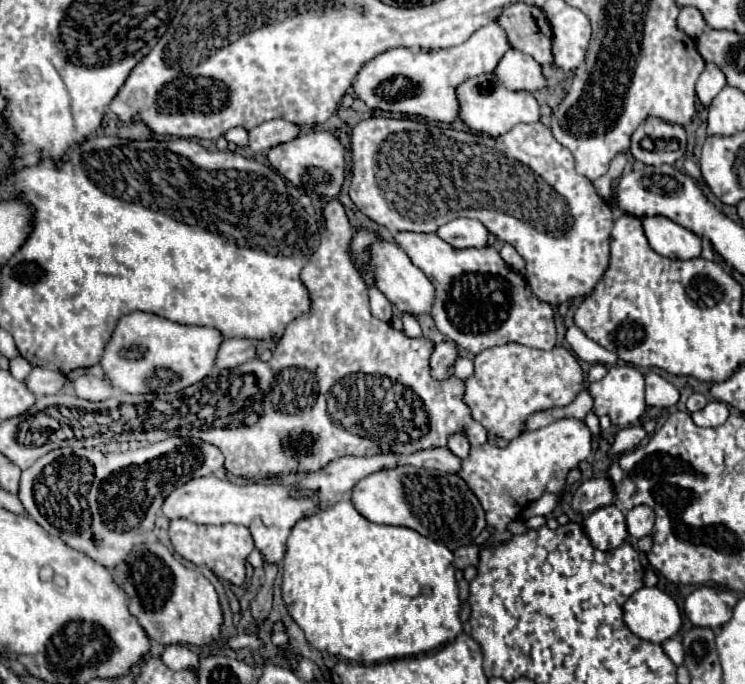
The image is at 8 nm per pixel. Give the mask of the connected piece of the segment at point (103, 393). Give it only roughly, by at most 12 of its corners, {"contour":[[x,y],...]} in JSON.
{"contour":[[92,377],[74,381],[78,397],[104,401],[114,391],[106,381]]}

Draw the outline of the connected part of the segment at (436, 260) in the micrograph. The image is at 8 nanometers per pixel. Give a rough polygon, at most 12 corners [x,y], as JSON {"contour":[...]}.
{"contour":[[398,233],[438,331],[474,355],[554,347],[554,309],[494,247]]}

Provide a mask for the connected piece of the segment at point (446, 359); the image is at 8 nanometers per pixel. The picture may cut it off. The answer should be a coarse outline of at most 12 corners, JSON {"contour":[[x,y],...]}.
{"contour":[[452,341],[438,343],[430,357],[430,375],[452,375],[458,351]]}

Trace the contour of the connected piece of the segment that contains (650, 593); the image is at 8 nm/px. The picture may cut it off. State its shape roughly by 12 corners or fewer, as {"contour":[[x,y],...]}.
{"contour":[[642,587],[624,603],[640,639],[664,643],[682,617],[672,597]]}

